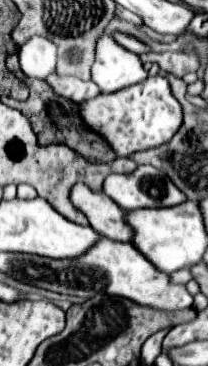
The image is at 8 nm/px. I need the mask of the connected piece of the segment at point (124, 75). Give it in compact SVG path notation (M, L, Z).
M105 35L101 37L99 45L97 45L97 59L93 63L93 69L91 69L91 75L93 75L93 81L99 85L101 93L115 93L115 91L121 91L125 87L131 87L131 85L137 85L137 83L143 83L149 73L143 69L143 63L139 59L137 53L129 53L127 49L123 49L113 37Z

